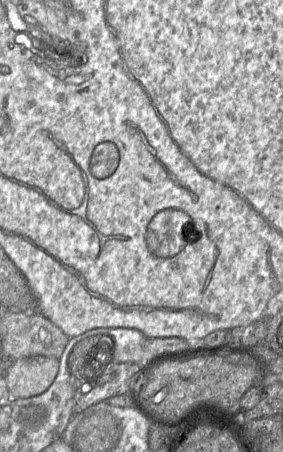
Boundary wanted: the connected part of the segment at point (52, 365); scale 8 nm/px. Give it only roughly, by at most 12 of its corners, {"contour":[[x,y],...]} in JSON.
{"contour":[[59,359],[15,360],[5,376],[11,401],[38,396]]}

